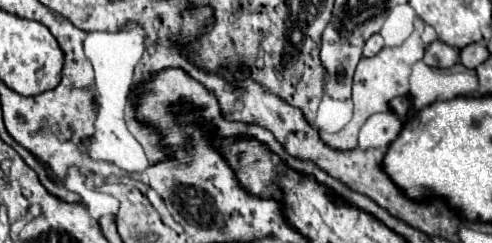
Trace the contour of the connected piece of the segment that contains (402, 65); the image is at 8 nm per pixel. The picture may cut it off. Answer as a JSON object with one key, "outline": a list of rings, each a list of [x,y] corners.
{"outline":[[[416,18],[414,22],[414,32],[410,34],[410,38],[396,46],[396,48],[382,48],[378,54],[370,56],[370,58],[362,58],[358,62],[356,74],[354,74],[354,84],[352,84],[352,102],[354,102],[354,116],[352,120],[336,134],[326,134],[320,132],[320,138],[330,144],[332,148],[338,150],[350,150],[358,146],[358,130],[362,128],[362,124],[376,112],[386,112],[390,108],[390,100],[396,96],[404,96],[408,92],[408,78],[410,78],[410,70],[412,66],[422,60],[424,56],[424,42],[422,42],[422,30],[424,30],[424,22],[420,18]]]}

